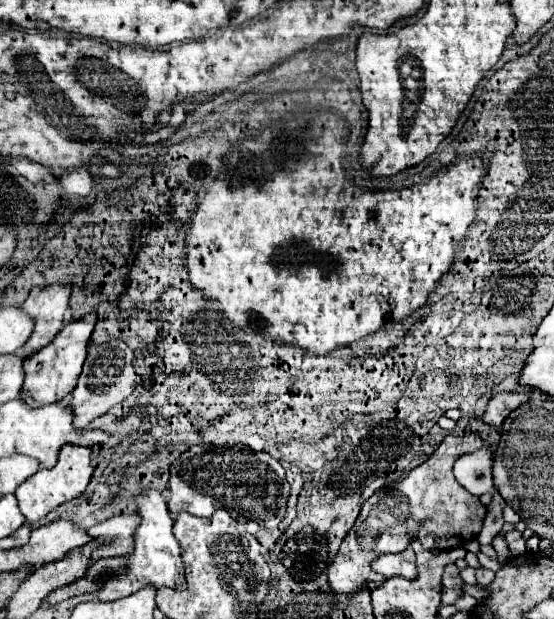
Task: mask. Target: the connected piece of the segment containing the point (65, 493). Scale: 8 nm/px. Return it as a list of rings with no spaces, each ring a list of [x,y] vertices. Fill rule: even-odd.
[[[62,446],[58,452],[58,462],[52,470],[38,470],[34,476],[30,476],[30,480],[22,482],[16,488],[16,500],[18,500],[18,508],[20,512],[26,516],[28,522],[38,522],[42,520],[50,510],[54,510],[56,506],[80,496],[92,476],[92,466],[90,466],[90,454],[92,448],[82,448],[82,446]]]

